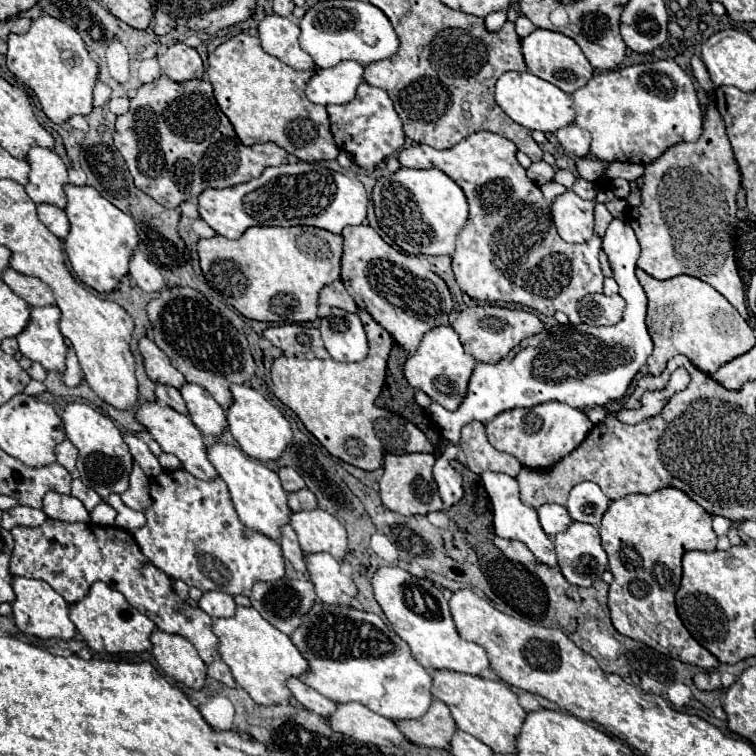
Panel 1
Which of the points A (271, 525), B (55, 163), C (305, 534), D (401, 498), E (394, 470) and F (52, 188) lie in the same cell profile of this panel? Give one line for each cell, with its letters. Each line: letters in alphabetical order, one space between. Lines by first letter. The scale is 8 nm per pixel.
A
B F
C
D E

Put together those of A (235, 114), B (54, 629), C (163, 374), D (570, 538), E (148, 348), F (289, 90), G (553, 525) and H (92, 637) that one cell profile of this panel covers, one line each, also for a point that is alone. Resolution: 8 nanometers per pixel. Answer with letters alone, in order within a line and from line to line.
A F
B
C E
D
G
H

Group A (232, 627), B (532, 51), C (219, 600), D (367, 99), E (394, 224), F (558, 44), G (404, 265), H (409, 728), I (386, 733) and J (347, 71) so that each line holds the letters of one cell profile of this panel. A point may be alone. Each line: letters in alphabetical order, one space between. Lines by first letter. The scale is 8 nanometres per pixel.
A
B F
C
D
E
G
H
I
J

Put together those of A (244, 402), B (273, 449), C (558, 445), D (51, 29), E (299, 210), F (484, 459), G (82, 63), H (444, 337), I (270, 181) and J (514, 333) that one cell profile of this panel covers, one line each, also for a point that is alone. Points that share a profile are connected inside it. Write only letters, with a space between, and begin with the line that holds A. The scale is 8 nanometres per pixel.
A B
C
D G
E I
F
H
J

